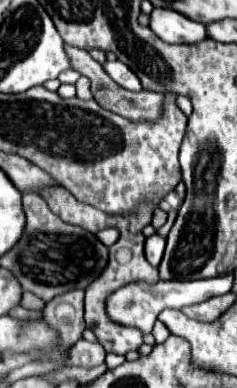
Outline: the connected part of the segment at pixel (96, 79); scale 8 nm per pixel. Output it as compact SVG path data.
M65 45L65 53L71 61L71 69L79 71L81 75L89 77L91 81L91 91L93 91L93 99L103 107L103 109L109 109L129 121L155 121L159 119L159 115L163 113L163 93L153 93L153 91L139 91L139 93L133 93L133 91L127 91L123 87L119 87L107 73L105 69L89 55L89 51L85 49L79 49L79 47L73 47L73 45Z

